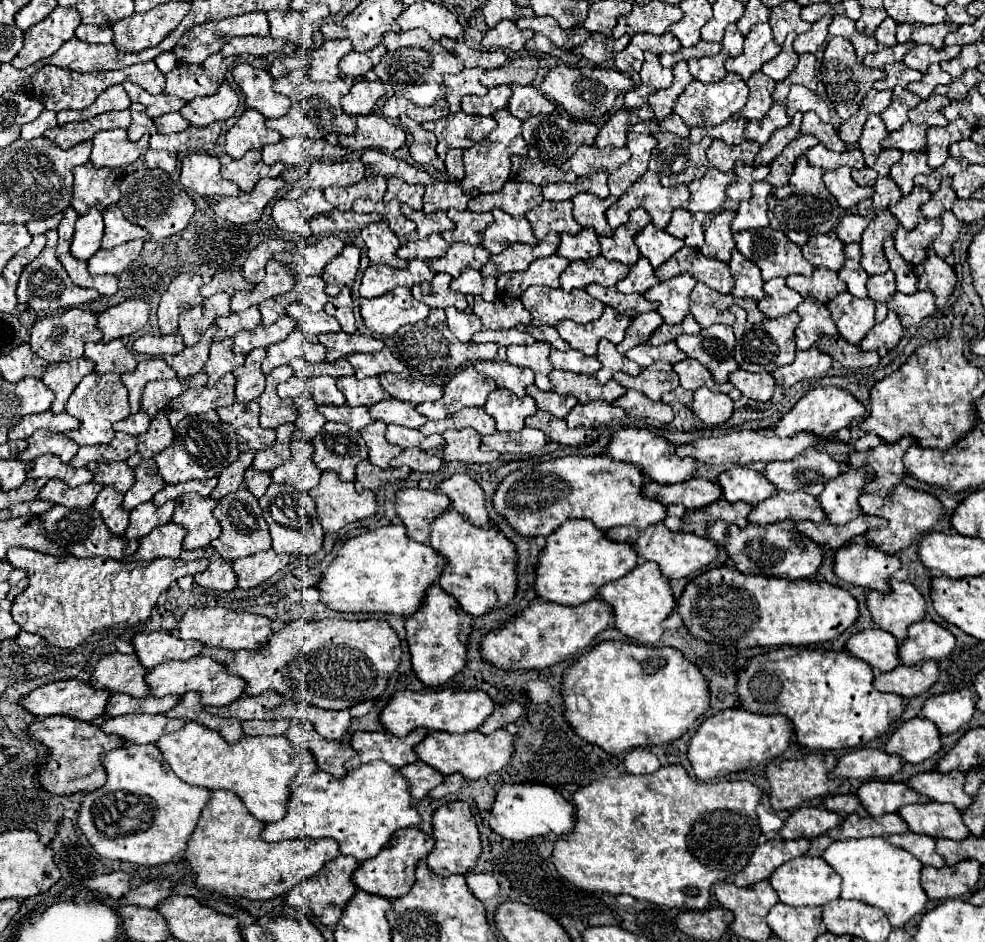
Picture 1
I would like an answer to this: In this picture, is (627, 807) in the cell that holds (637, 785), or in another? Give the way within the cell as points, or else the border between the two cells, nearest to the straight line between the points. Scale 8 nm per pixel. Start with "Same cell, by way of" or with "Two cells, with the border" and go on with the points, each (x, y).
Same cell, by way of (630, 797)

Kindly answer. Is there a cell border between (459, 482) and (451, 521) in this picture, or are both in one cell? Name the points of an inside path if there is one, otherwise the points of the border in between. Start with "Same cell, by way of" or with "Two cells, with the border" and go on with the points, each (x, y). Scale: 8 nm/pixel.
Two cells, with the border (451, 509), (454, 509), (456, 512), (459, 512), (460, 514), (463, 514), (470, 521), (470, 524), (473, 524), (475, 527), (485, 529), (486, 528)

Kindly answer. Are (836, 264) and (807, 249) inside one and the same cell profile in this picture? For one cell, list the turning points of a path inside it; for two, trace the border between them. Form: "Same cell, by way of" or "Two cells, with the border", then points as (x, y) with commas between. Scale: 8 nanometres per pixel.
Same cell, by way of (827, 254)

